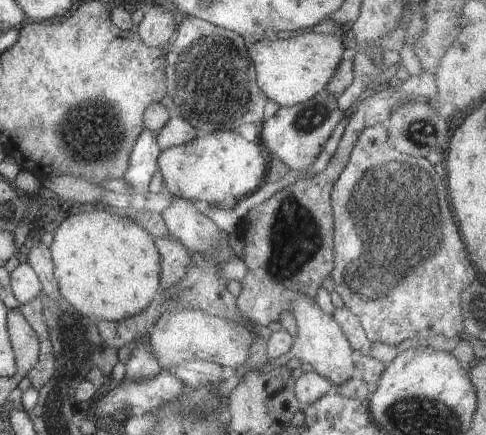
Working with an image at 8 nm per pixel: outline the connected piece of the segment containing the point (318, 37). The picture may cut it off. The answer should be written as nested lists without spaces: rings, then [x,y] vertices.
[[[306,30],[299,32],[295,38],[286,40],[260,40],[248,48],[248,54],[258,74],[258,87],[266,99],[278,107],[292,107],[325,91],[345,50],[341,33],[324,35]]]

